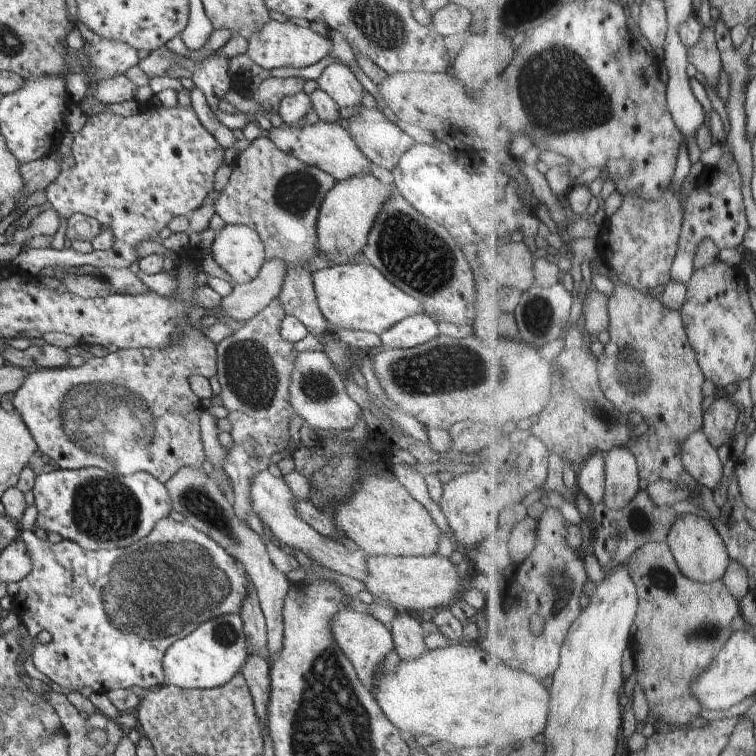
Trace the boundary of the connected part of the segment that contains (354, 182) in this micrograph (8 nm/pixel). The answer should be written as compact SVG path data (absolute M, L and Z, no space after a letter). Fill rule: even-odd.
M369 172L337 181L326 193L319 208L316 250L324 253L335 264L354 262L354 256L363 251L367 244L378 213L393 194L389 184L382 183Z

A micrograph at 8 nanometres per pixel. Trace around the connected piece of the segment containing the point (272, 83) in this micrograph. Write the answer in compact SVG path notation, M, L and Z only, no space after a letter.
M268 77L263 80L255 93L245 93L239 85L239 81L235 81L235 89L248 99L257 100L261 104L261 110L277 111L280 99L302 91L304 81L296 77Z

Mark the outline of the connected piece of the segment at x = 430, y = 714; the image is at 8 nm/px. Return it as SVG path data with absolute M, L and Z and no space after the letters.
M452 642L449 646L426 649L418 658L404 659L389 673L381 669L373 684L372 694L384 716L402 732L414 736L432 736L437 742L455 747L490 745L514 750L528 739L542 734L550 718L552 689L538 682L536 676L512 668L500 655L492 660L476 643Z

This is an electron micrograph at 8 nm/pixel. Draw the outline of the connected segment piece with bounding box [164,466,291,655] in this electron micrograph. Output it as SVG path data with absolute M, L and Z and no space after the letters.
M183 466L164 486L169 492L172 508L184 516L186 524L209 536L245 569L254 585L267 624L268 655L280 652L284 632L283 606L291 584L286 575L274 566L264 540L235 513L231 499L224 495L215 479L209 477L204 469Z

